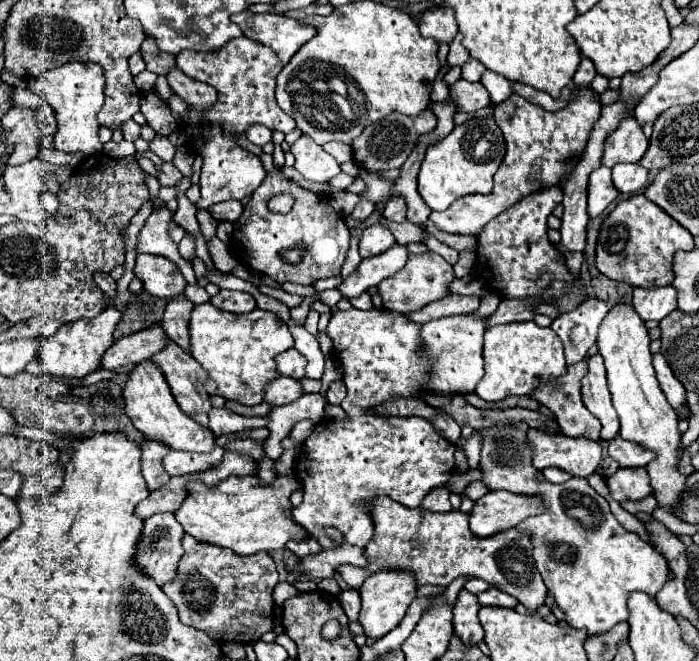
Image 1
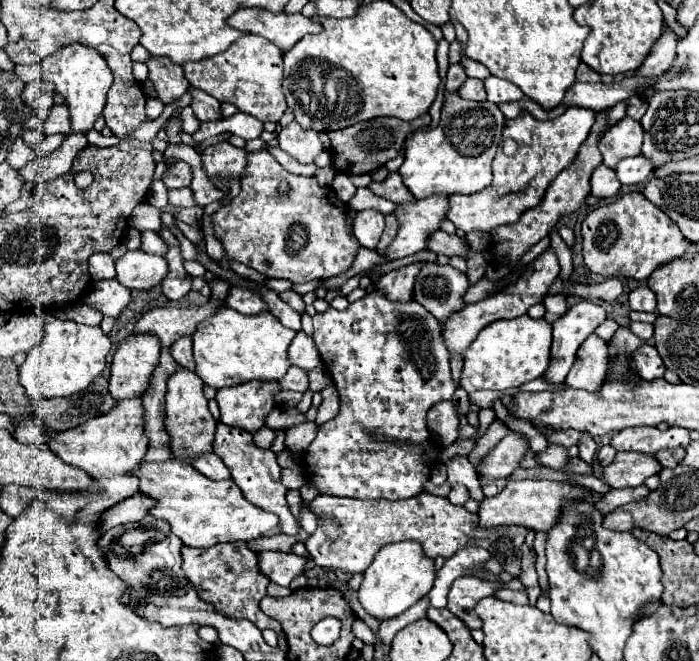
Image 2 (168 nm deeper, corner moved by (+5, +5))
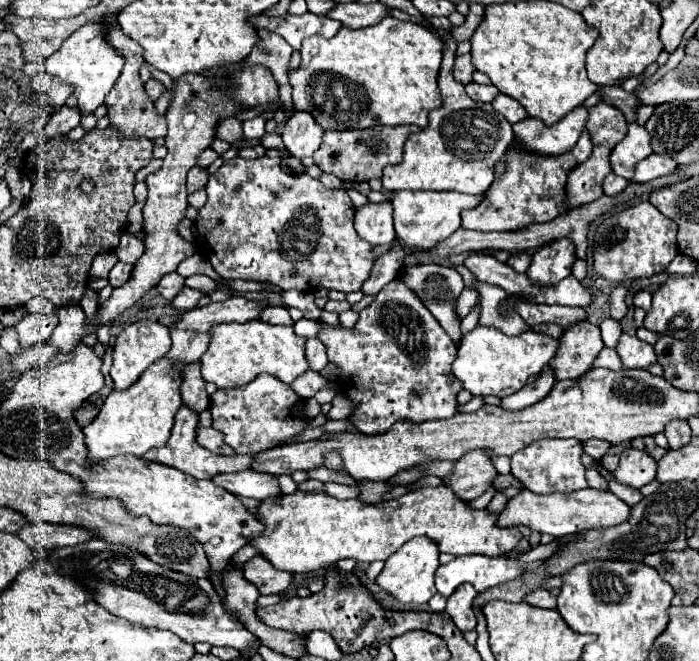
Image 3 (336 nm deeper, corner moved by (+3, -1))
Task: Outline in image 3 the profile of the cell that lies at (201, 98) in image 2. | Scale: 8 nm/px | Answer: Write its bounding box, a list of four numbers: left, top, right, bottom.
[215,118,241,144]

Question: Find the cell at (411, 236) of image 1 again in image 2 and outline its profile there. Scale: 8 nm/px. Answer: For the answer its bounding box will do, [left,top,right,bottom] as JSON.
[427,230,471,260]

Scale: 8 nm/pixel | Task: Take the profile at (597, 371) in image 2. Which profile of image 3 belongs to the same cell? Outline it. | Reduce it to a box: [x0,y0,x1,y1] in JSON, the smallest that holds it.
[553,322,605,380]

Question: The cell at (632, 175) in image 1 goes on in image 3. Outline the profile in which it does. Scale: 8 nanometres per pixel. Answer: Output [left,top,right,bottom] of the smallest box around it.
[631,154,677,182]

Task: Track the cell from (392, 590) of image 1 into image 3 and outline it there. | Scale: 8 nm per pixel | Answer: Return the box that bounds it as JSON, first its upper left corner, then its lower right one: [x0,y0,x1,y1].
[377,536,439,604]

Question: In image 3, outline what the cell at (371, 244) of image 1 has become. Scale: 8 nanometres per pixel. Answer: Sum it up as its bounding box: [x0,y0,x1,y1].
[355,202,395,246]

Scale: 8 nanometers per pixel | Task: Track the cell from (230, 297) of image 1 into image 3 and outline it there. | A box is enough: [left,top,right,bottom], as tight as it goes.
[259,306,293,326]

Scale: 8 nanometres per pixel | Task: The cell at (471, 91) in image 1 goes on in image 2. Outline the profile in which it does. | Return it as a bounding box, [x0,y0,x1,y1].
[459,78,485,102]

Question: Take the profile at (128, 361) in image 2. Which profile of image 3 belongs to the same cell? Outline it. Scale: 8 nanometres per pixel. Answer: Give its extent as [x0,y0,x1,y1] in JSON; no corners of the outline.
[111,320,171,390]

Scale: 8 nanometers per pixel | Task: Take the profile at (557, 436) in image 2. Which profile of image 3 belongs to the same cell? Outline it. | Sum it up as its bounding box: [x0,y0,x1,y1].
[583,440,609,460]

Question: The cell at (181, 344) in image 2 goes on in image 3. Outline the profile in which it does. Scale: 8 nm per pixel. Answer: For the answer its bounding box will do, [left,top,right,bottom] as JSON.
[181,362,209,412]

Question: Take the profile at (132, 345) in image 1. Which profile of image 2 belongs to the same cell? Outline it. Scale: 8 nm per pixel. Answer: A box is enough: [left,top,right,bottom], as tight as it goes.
[133,280,231,346]

